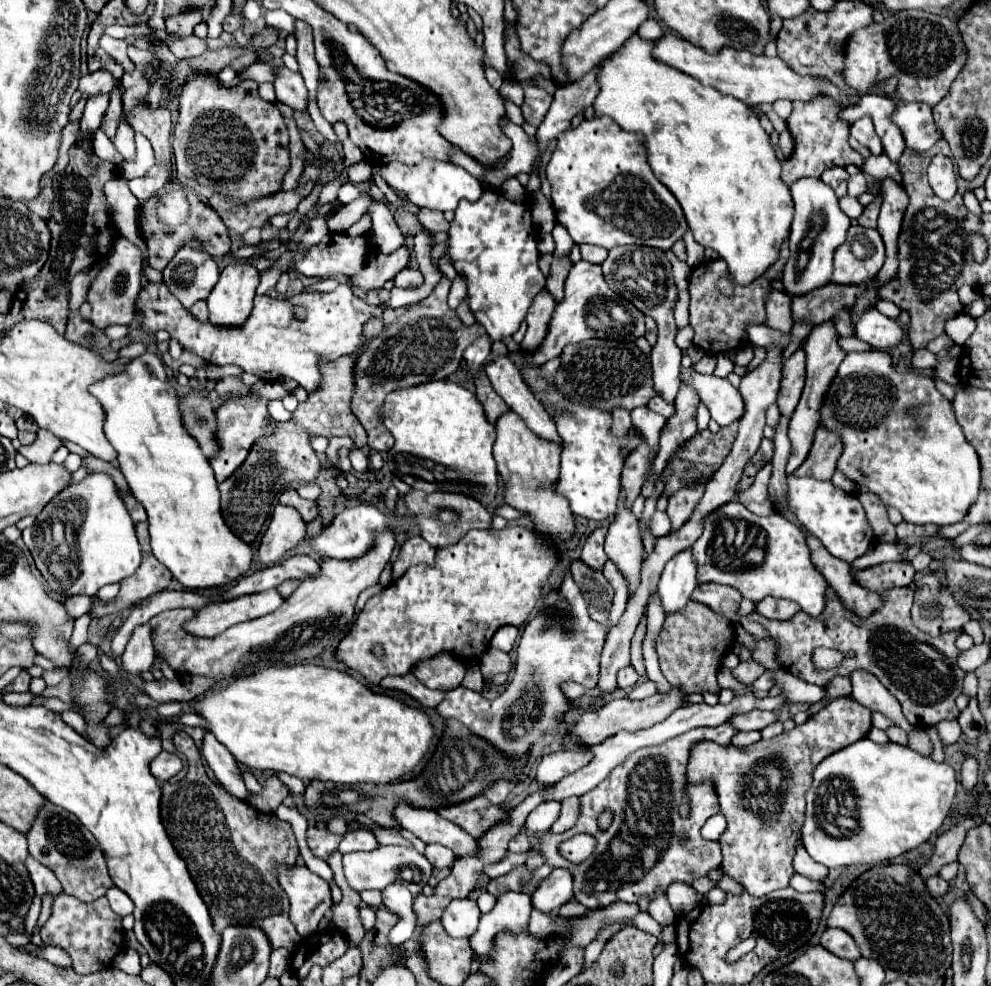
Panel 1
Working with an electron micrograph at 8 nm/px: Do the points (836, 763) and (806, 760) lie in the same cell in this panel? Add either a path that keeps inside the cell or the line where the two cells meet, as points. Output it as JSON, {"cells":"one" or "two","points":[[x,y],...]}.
{"cells":"two","points":[[801,840],[801,828],[805,819],[806,808],[805,792],[811,787],[815,768],[827,756],[831,756],[831,754],[867,737]]}

